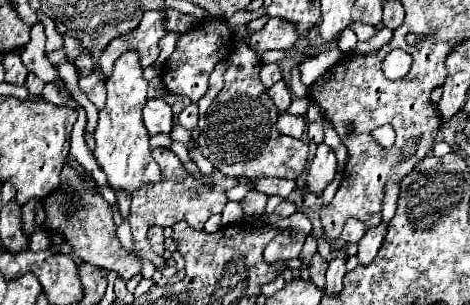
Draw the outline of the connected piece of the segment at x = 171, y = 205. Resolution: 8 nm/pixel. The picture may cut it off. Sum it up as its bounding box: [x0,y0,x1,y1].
[129,147,237,251]

